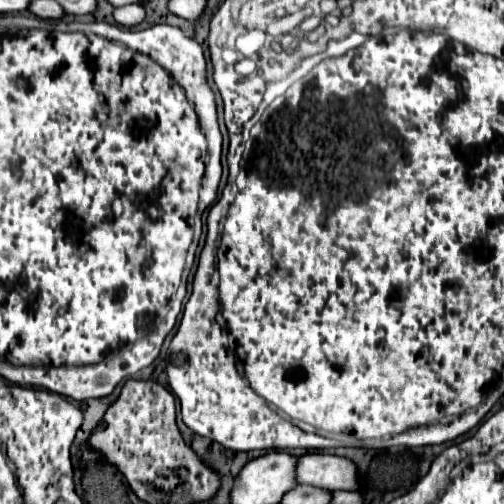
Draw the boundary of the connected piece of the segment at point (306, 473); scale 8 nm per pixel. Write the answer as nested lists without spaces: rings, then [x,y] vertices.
[[[304,454],[296,462],[296,482],[324,490],[356,490],[356,466],[340,456]]]

